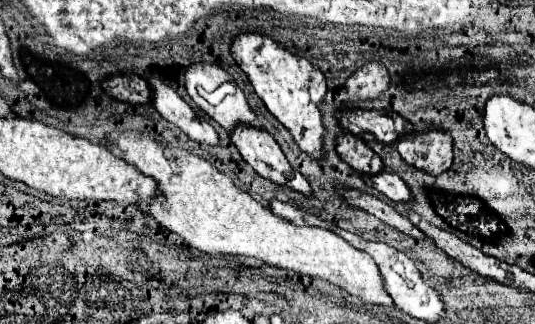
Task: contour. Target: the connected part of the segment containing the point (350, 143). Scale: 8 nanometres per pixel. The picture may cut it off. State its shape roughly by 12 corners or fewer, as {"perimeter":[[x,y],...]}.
{"perimeter":[[352,133],[338,137],[336,151],[354,171],[370,171],[376,155]]}

